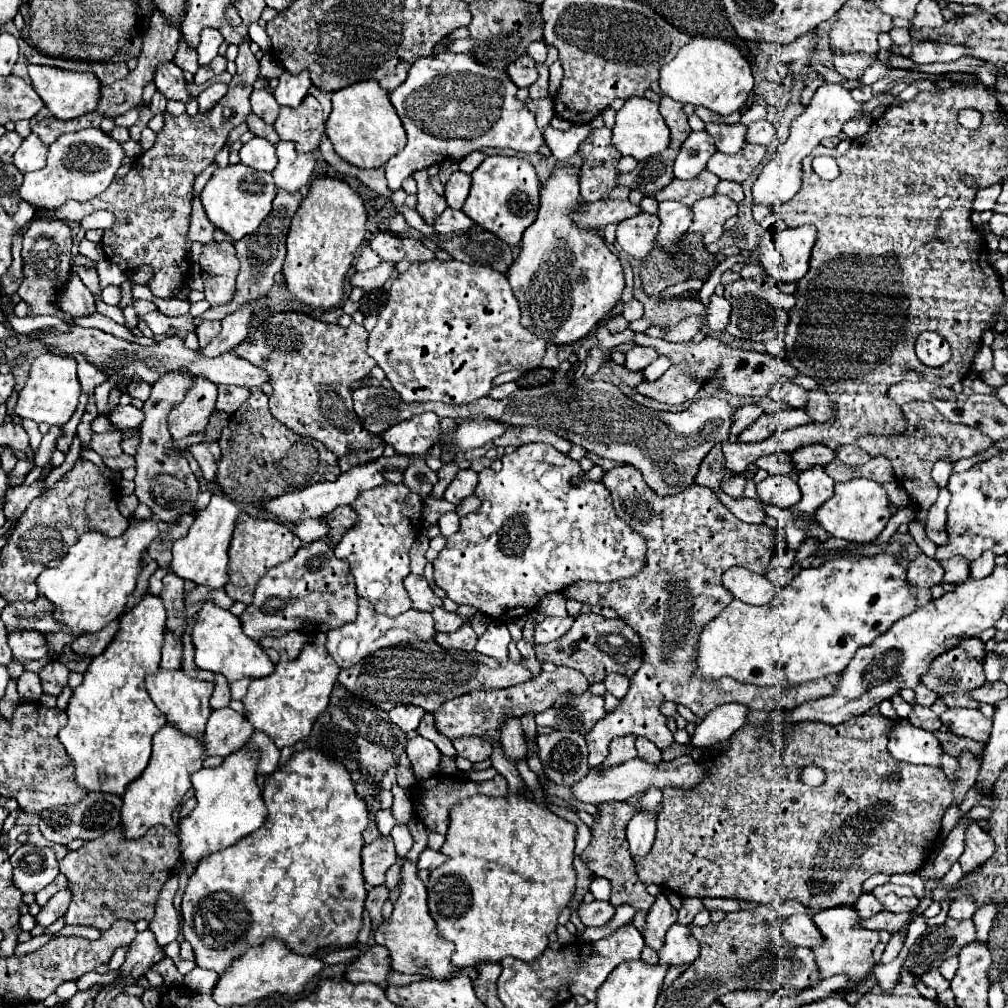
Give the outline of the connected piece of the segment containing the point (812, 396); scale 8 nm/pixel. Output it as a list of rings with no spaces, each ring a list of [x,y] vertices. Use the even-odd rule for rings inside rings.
[[[808,391],[808,403],[802,407],[814,421],[826,421],[830,417],[830,407],[826,403],[826,395],[820,391]]]

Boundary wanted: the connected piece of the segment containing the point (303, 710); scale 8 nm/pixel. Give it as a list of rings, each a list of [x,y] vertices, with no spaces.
[[[308,643],[298,659],[288,661],[288,657],[280,657],[272,675],[250,681],[248,693],[242,697],[244,717],[252,723],[254,731],[266,733],[278,749],[292,747],[310,733],[318,715],[328,707],[338,671],[336,661],[324,651],[324,647]]]

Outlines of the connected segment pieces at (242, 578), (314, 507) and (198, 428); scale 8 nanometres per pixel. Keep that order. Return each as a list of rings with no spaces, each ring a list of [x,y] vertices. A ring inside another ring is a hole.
[[[240,513],[234,525],[232,543],[228,549],[228,583],[224,585],[224,591],[234,601],[242,601],[246,605],[252,603],[252,595],[256,589],[256,583],[264,577],[264,573],[280,563],[284,563],[288,557],[292,557],[302,547],[302,541],[282,523],[276,521],[264,521],[250,517],[248,513]]]
[[[396,455],[392,459],[380,457],[378,461],[366,463],[362,467],[352,467],[348,473],[342,473],[338,477],[338,481],[334,481],[334,483],[312,483],[310,487],[304,487],[300,491],[286,491],[286,493],[282,493],[278,497],[260,501],[260,507],[264,507],[266,511],[270,511],[272,515],[276,515],[280,521],[298,523],[298,521],[310,519],[310,517],[316,517],[318,519],[320,515],[330,513],[338,505],[350,505],[356,499],[358,493],[368,491],[368,489],[374,489],[380,483],[384,483],[384,477],[382,477],[382,471],[384,469],[406,469],[406,465],[408,465],[408,457],[404,457],[404,455]]]
[[[196,377],[196,383],[184,397],[180,405],[176,405],[168,415],[168,427],[172,439],[182,439],[192,433],[204,433],[208,425],[210,413],[216,409],[218,389],[204,377]]]

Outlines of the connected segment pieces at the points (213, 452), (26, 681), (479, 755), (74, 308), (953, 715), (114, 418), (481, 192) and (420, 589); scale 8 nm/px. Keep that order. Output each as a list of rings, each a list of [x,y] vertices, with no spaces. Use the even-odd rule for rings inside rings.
[[[198,443],[198,445],[192,445],[188,451],[198,461],[202,477],[206,481],[214,481],[216,479],[216,469],[218,469],[218,463],[220,463],[218,443]]]
[[[24,670],[17,681],[19,703],[37,703],[43,693],[39,675],[32,671]]]
[[[464,735],[458,739],[452,739],[452,745],[454,745],[458,757],[464,757],[472,763],[480,763],[480,761],[488,759],[492,753],[492,745],[488,745],[488,741],[480,739],[480,737]]]
[[[74,269],[70,271],[68,283],[58,291],[56,303],[64,313],[68,313],[72,317],[86,317],[96,311],[92,293],[86,289],[86,285],[80,281],[80,277],[76,275]]]
[[[946,709],[940,721],[950,733],[976,741],[986,741],[992,729],[992,719],[986,719],[978,709]]]
[[[116,405],[110,413],[106,413],[106,417],[120,431],[130,427],[140,427],[140,419],[144,419],[142,411],[136,409],[134,405]]]
[[[492,155],[486,157],[470,177],[472,187],[462,211],[484,231],[492,231],[498,239],[510,247],[516,247],[522,239],[522,233],[536,221],[540,207],[540,181],[534,167],[520,157]]]
[[[414,573],[404,579],[404,587],[412,599],[412,609],[416,611],[432,611],[432,607],[442,607],[442,599],[438,599],[432,589],[428,587],[424,577],[418,577]]]

